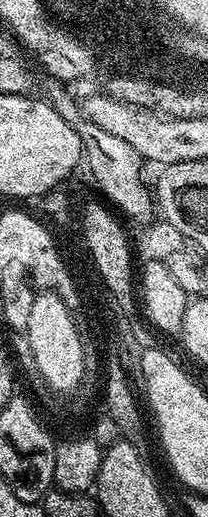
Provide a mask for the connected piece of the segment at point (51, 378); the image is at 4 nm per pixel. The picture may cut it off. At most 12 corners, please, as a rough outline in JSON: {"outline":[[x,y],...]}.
{"outline":[[39,292],[23,338],[48,389],[81,378],[67,304]]}

